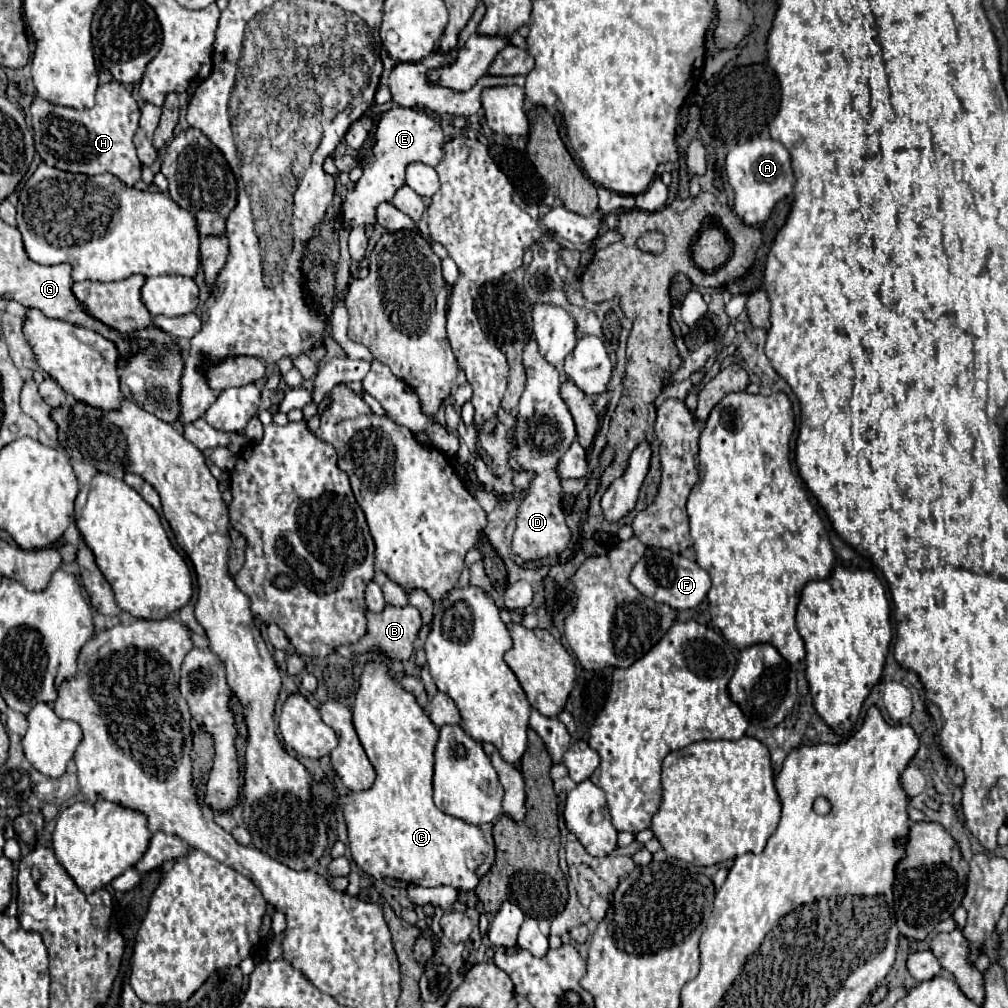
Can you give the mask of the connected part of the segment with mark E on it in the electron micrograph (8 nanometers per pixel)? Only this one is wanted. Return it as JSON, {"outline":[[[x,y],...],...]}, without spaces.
{"outline":[[[393,107],[387,113],[383,113],[377,135],[375,135],[375,147],[371,155],[365,161],[363,175],[355,183],[353,191],[347,193],[345,203],[341,207],[343,213],[343,225],[375,225],[375,209],[383,201],[391,201],[395,191],[405,185],[405,169],[409,163],[427,163],[435,167],[443,159],[443,143],[445,137],[441,133],[441,125],[431,119],[427,113],[421,113],[411,107]]]}

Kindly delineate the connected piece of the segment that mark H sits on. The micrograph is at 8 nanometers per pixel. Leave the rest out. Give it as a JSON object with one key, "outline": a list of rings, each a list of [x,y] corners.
{"outline":[[[117,81],[99,85],[97,103],[91,109],[77,111],[35,97],[31,103],[35,149],[43,163],[69,173],[113,173],[125,185],[135,185],[141,177],[141,161],[135,153],[133,135],[139,127],[139,107],[133,95]]]}

